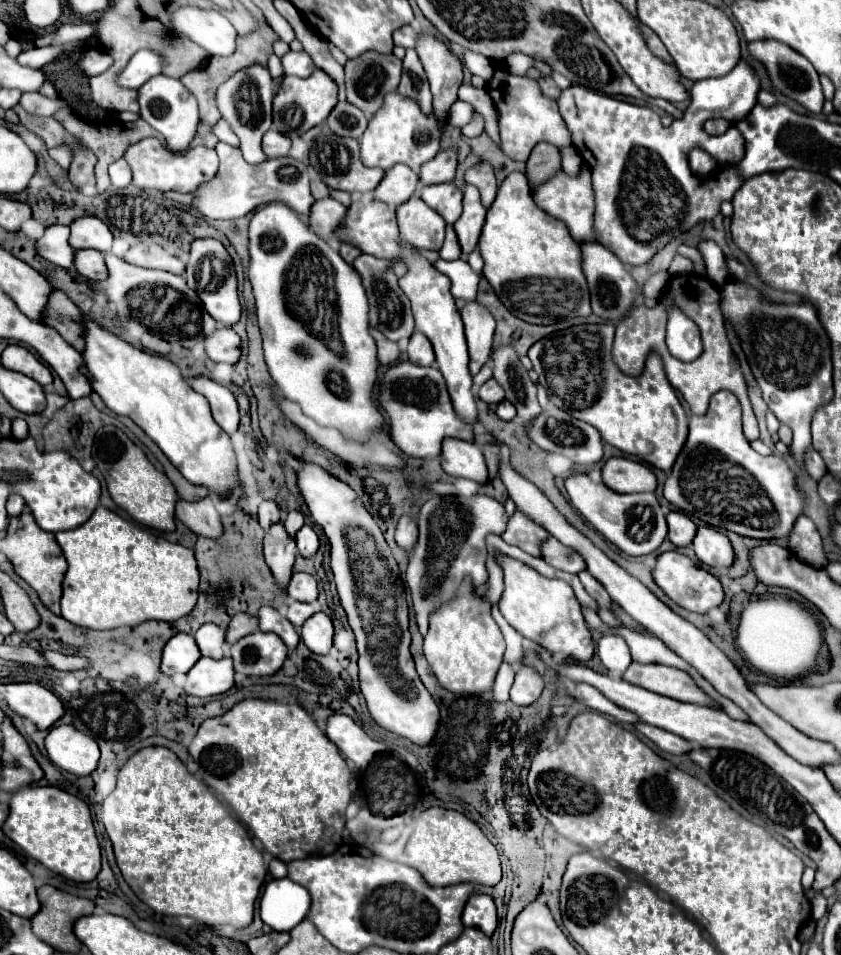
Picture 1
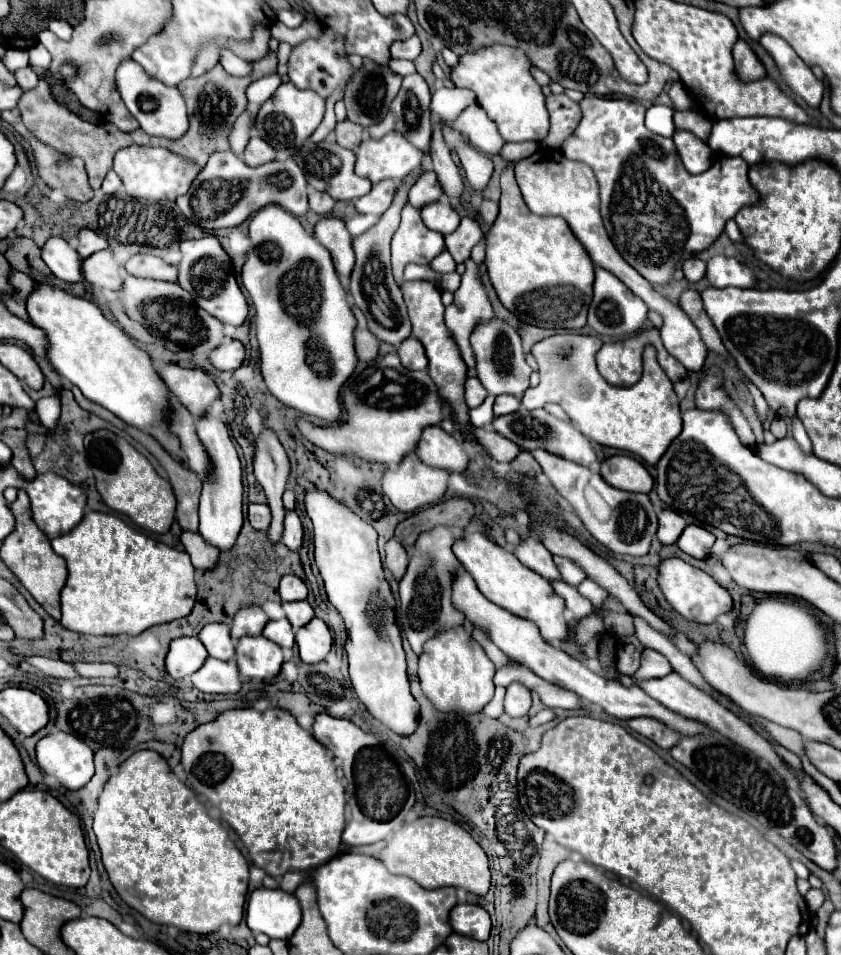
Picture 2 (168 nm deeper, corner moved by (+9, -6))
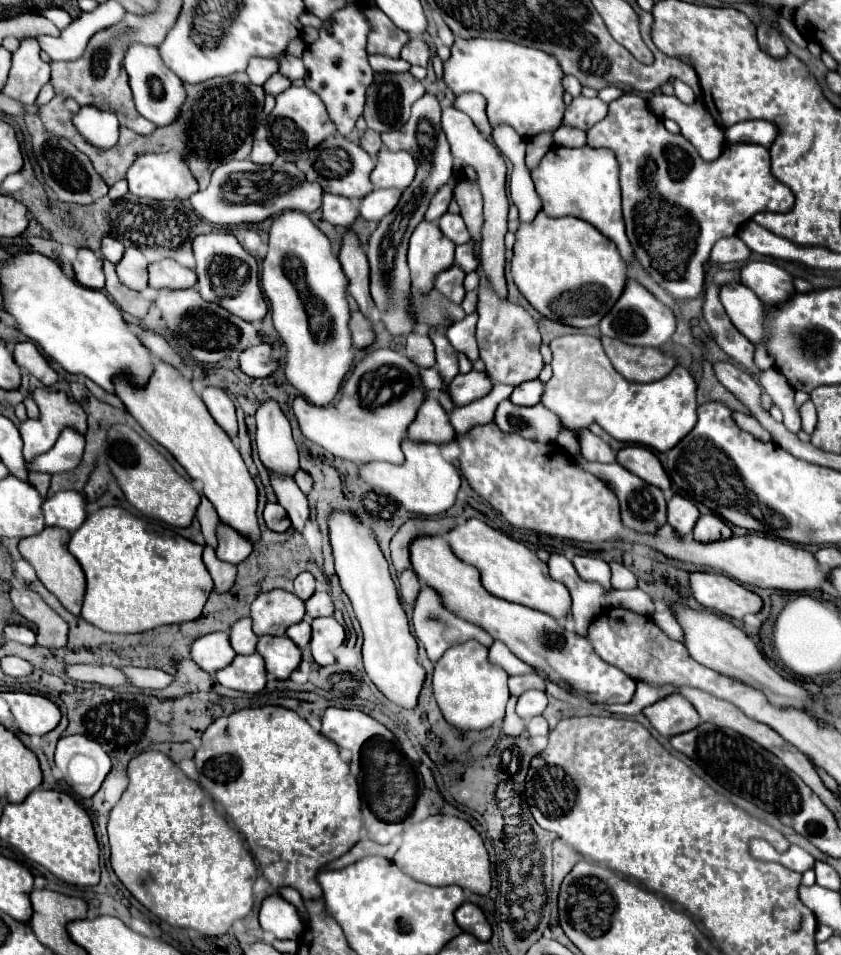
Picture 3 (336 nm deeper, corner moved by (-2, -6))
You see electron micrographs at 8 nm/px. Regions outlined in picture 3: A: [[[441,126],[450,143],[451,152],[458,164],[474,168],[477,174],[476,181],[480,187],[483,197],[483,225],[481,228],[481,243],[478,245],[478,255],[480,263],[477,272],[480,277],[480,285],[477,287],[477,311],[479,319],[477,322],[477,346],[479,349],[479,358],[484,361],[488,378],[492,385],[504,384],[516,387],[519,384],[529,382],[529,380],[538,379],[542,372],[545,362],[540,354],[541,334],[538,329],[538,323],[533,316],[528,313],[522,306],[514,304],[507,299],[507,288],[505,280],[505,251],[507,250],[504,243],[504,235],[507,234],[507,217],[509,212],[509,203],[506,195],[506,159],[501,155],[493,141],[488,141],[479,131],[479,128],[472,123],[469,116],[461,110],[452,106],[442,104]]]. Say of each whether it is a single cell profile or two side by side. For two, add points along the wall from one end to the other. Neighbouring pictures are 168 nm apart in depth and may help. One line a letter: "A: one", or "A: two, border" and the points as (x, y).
A: two, border (478, 265), (481, 267), (482, 273), (491, 289), (501, 298), (506, 299)

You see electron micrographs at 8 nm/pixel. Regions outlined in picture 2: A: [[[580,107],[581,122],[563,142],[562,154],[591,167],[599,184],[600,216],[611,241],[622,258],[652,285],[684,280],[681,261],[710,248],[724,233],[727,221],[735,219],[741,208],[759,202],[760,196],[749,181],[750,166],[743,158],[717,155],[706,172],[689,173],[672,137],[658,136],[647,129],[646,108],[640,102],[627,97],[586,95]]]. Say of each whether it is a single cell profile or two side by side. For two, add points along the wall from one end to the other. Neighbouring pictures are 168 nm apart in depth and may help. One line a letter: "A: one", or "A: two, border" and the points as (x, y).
A: one

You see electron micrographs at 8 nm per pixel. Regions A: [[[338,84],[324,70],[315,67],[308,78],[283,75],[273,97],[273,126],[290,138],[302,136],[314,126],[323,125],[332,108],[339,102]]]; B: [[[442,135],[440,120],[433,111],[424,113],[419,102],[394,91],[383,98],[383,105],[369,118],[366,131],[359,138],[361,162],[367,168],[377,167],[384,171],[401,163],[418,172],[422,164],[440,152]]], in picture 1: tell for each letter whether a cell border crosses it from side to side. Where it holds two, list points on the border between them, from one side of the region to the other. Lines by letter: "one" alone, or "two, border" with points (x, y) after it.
A: one
B: one

